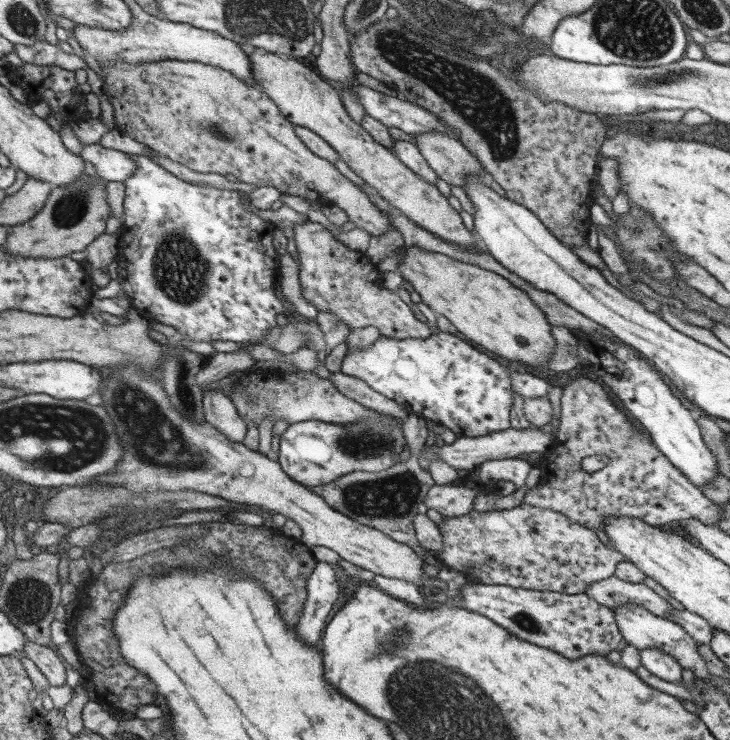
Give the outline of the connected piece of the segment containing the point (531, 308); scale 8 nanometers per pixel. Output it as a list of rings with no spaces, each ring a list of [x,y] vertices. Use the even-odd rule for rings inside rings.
[[[417,246],[397,247],[389,256],[398,256],[397,272],[404,285],[409,283],[435,315],[444,316],[469,342],[510,362],[531,367],[547,367],[555,348],[551,325],[543,311],[509,280],[490,270],[459,262],[437,252],[427,252]]]

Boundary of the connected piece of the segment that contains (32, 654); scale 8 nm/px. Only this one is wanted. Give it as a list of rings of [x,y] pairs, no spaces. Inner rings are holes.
[[[26,641],[23,644],[23,654],[35,663],[41,674],[47,678],[51,686],[61,686],[65,684],[65,668],[61,660],[57,658],[57,653],[52,646],[41,646]]]

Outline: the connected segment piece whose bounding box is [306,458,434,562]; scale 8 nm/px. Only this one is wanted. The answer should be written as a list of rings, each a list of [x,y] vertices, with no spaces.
[[[409,458],[407,462],[397,462],[379,472],[353,471],[327,484],[307,486],[306,490],[321,496],[329,508],[338,510],[343,516],[374,528],[395,542],[409,545],[425,562],[427,550],[416,540],[411,522],[417,514],[417,506],[431,486],[434,486],[434,480],[430,474],[421,470],[415,458]]]

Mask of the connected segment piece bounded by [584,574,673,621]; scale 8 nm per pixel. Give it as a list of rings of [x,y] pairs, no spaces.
[[[613,574],[609,578],[589,584],[584,593],[611,610],[619,604],[639,604],[647,612],[673,621],[673,617],[669,615],[673,607],[643,582],[633,584]]]

